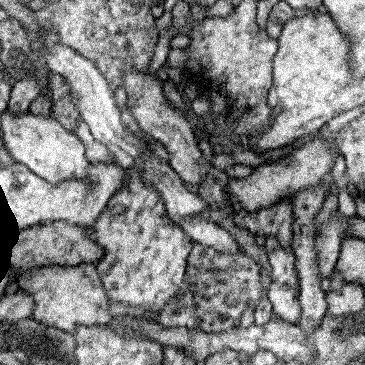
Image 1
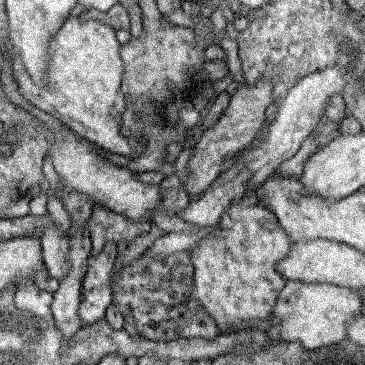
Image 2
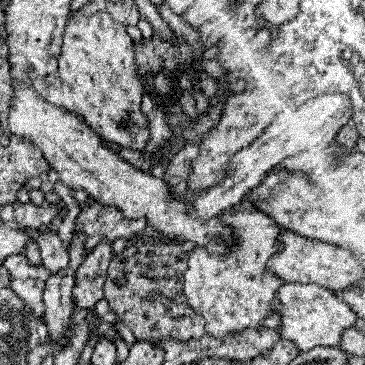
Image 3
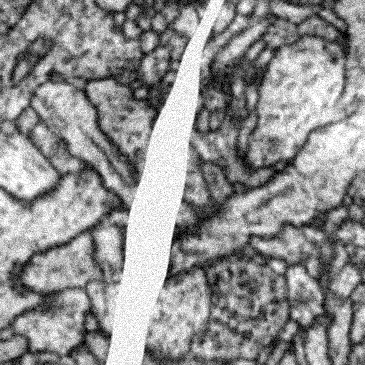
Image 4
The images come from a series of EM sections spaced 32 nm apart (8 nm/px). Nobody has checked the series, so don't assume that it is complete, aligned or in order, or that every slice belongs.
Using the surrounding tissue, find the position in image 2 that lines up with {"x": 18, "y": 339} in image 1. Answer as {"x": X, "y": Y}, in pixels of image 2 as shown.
{"x": 357, "y": 361}

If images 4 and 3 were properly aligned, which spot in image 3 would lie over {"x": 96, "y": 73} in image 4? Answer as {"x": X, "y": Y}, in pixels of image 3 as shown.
{"x": 290, "y": 86}

